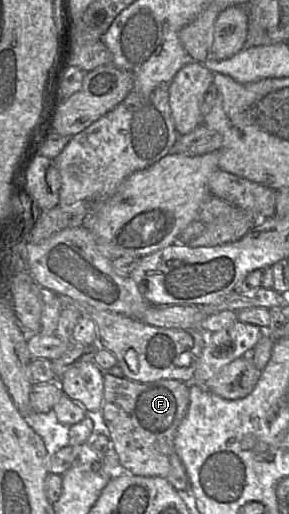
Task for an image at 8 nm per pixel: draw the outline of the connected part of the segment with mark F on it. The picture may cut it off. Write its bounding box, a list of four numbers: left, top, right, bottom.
[103,371,190,492]

